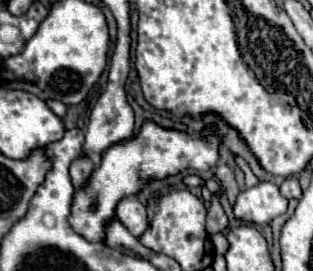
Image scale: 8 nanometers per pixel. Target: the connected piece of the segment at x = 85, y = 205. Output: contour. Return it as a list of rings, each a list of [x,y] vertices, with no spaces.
[[[144,122],[138,136],[124,140],[116,146],[110,146],[102,154],[100,166],[92,172],[88,186],[76,190],[72,202],[72,214],[68,222],[72,228],[90,242],[104,240],[104,226],[114,216],[116,204],[124,196],[134,196],[144,182],[150,178],[164,178],[168,174],[178,174],[180,170],[194,168],[194,170],[210,170],[218,162],[218,150],[210,142],[200,140],[218,140],[214,132],[204,130],[198,136],[188,136],[176,130],[164,130],[154,122]]]

